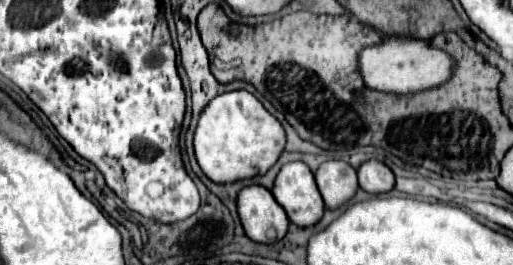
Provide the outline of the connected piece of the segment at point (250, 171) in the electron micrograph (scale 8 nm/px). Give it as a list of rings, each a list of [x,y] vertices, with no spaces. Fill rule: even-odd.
[[[246,90],[216,96],[200,114],[194,132],[196,160],[202,172],[216,184],[232,184],[266,174],[286,146],[282,124]]]

